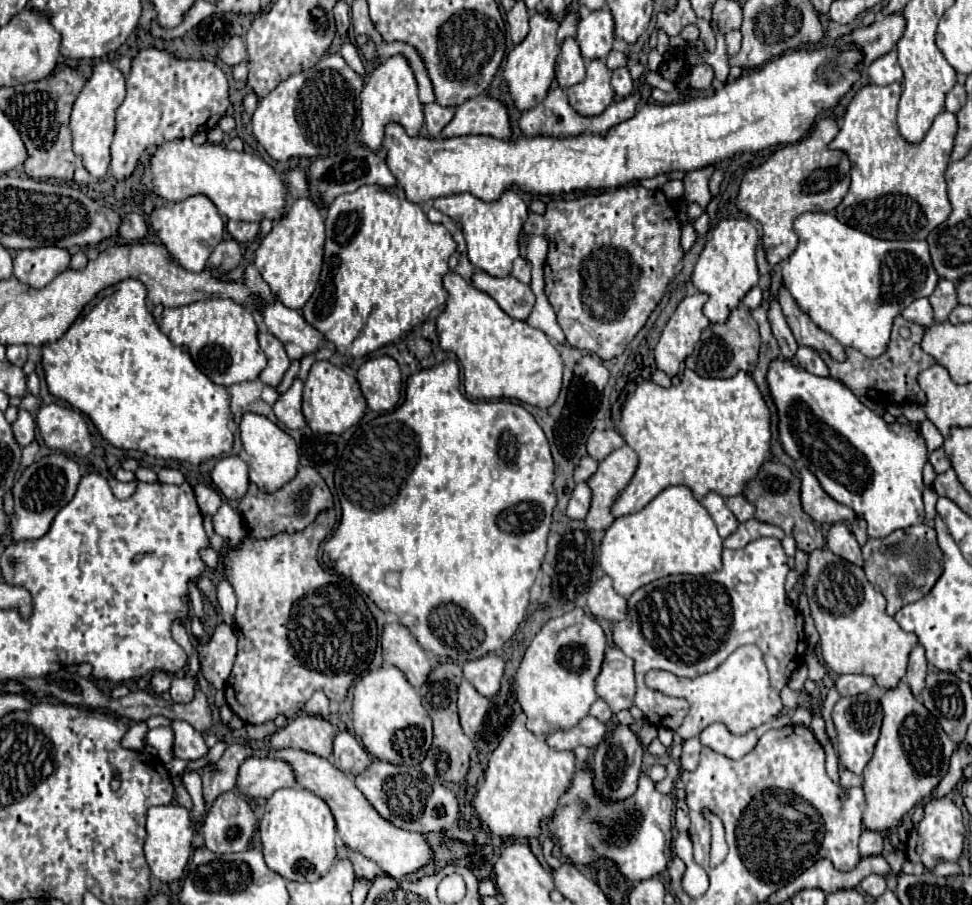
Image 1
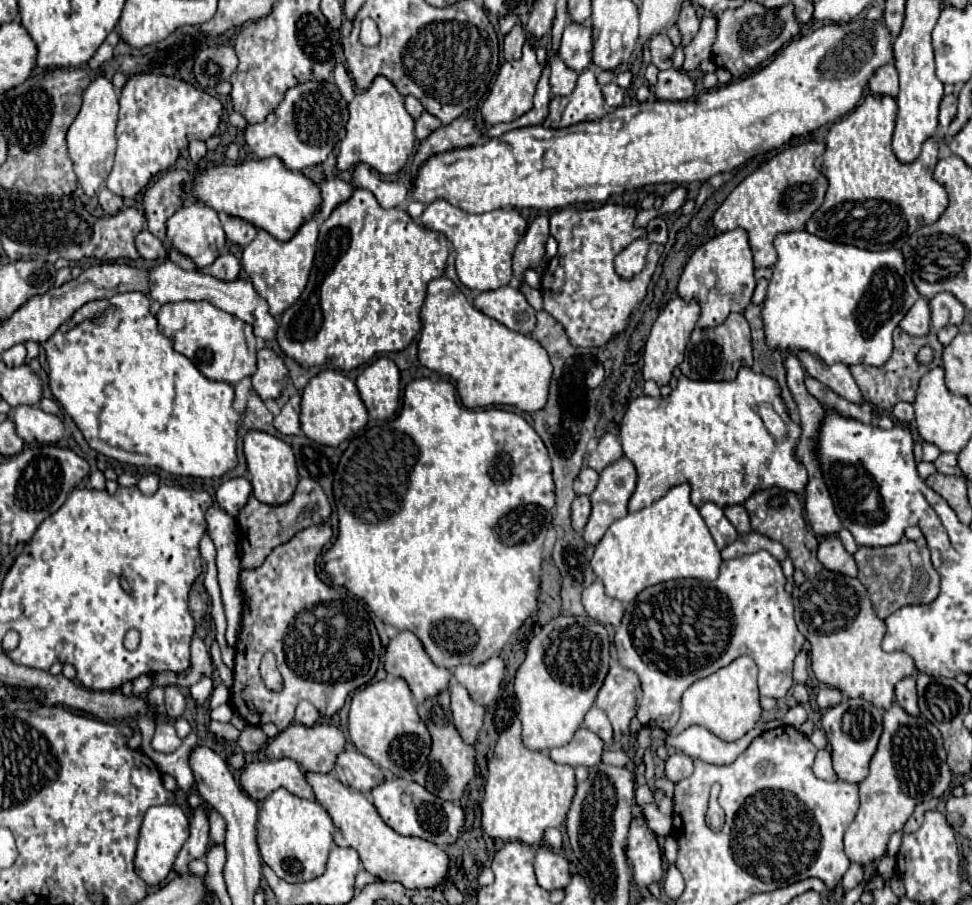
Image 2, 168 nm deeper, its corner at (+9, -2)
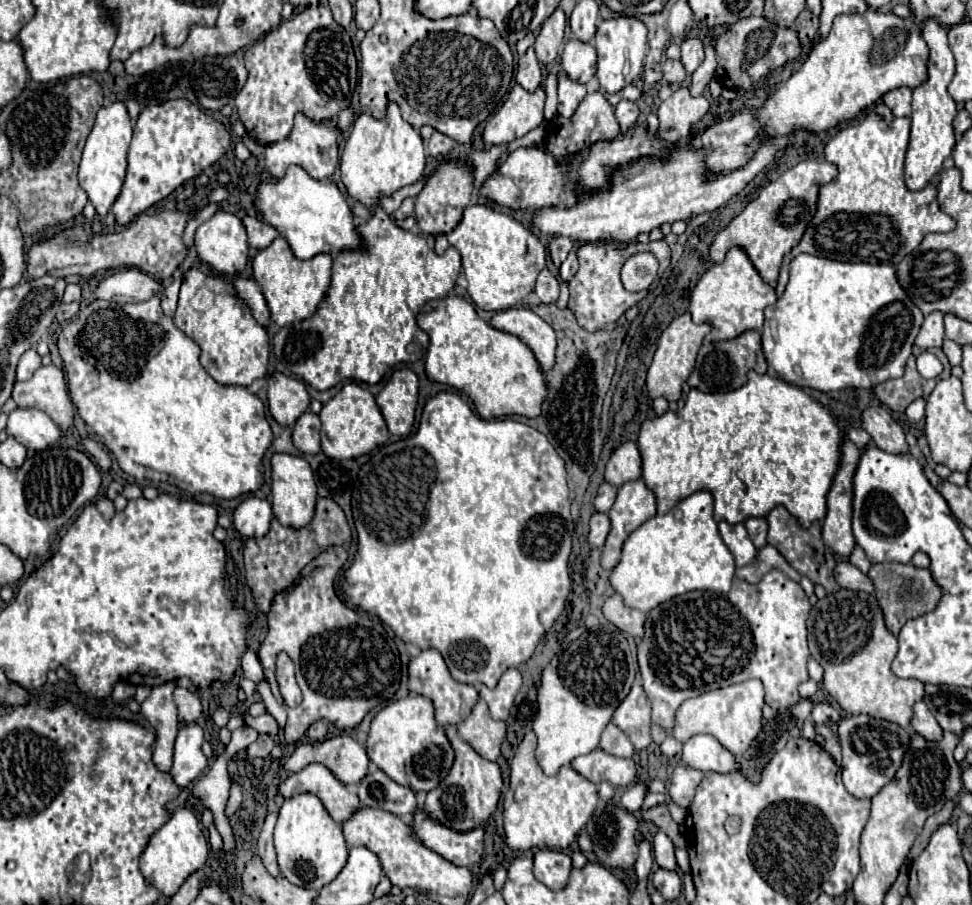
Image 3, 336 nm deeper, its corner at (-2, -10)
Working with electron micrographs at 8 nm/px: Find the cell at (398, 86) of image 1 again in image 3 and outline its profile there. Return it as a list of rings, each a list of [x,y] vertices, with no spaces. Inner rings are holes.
[[[391,102],[383,120],[373,118],[369,112],[361,112],[353,122],[353,132],[341,154],[341,180],[355,200],[375,210],[379,196],[415,184],[425,168],[425,144],[419,132],[401,118],[399,106]]]

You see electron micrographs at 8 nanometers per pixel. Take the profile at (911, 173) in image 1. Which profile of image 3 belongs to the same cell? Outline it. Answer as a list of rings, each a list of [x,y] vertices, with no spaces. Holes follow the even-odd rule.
[[[871,108],[865,118],[839,130],[825,146],[825,160],[837,164],[837,178],[819,190],[817,214],[807,226],[793,256],[805,252],[841,262],[899,264],[925,234],[949,232],[955,218],[939,208],[937,184],[911,192],[903,180],[903,160],[909,142],[909,118],[897,118]]]

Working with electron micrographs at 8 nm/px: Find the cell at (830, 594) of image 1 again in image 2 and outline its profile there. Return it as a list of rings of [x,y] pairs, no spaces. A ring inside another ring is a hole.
[[[822,570],[814,580],[804,582],[800,586],[798,606],[800,608],[796,608],[794,618],[796,618],[798,630],[812,644],[810,664],[812,664],[814,676],[822,684],[826,684],[830,688],[838,688],[848,698],[864,698],[864,700],[872,702],[876,708],[888,710],[894,702],[894,686],[902,678],[912,676],[916,672],[916,666],[914,666],[914,660],[904,652],[890,652],[888,654],[882,650],[880,644],[882,644],[882,638],[886,632],[886,624],[884,624],[884,620],[880,620],[876,616],[864,584],[858,578],[850,578],[850,576],[844,576],[838,572],[830,572],[830,570]]]

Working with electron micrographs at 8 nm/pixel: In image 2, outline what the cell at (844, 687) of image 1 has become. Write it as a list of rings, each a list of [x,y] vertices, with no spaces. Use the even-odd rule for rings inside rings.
[[[822,686],[820,692],[816,694],[816,706],[818,706],[820,710],[832,708],[832,706],[836,706],[836,704],[840,702],[840,698],[842,698],[840,690],[836,690],[836,688],[828,688],[828,686]]]

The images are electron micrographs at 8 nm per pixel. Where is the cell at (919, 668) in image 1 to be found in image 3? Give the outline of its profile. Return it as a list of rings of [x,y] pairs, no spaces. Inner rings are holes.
[[[923,700],[915,702],[913,706],[913,718],[911,718],[911,730],[921,734],[927,740],[939,740],[943,736],[943,730],[939,728],[935,716],[929,712]]]

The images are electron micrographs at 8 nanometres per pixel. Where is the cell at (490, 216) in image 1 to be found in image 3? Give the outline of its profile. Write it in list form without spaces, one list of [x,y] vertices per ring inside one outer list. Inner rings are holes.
[[[487,204],[467,206],[461,222],[447,234],[435,236],[435,252],[443,254],[447,246],[455,246],[461,252],[463,272],[467,276],[467,292],[471,300],[483,310],[505,310],[521,306],[523,298],[533,292],[535,278],[547,266],[547,252],[539,238],[525,228],[519,220],[495,212]]]

